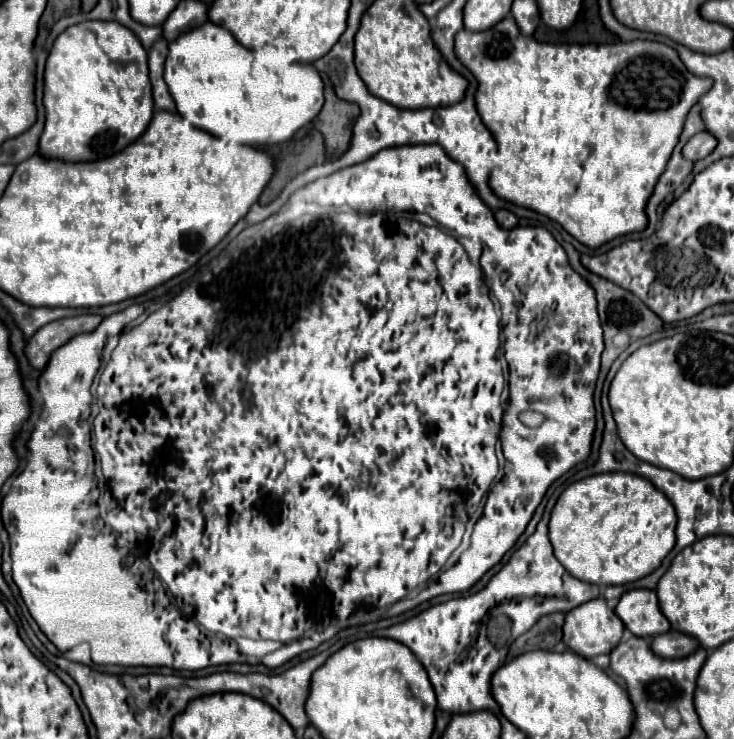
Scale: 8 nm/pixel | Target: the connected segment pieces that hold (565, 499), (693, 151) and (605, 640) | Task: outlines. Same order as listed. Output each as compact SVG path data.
M605 472L573 482L559 496L551 512L549 538L557 560L567 568L567 572L571 572L571 576L597 586L611 586L635 582L657 570L661 560L675 546L675 526L677 516L671 502L647 478L629 472Z
M699 132L695 134L683 148L683 156L689 160L701 160L705 156L709 156L717 146L717 138L711 132Z
M595 598L589 600L587 604L581 604L579 608L573 608L567 616L565 616L565 626L563 626L563 642L577 652L583 658L595 658L599 654L609 654L615 644L619 644L621 636L623 636L623 622L619 620L619 616L607 606L605 598Z

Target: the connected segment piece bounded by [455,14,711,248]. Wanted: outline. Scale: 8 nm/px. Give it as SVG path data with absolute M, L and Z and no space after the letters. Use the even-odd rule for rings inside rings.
M509 14L505 20L501 20L497 26L485 30L485 32L467 32L461 30L455 36L455 52L461 58L461 62L475 74L479 80L479 90L475 96L479 116L483 124L491 130L499 144L499 166L491 174L491 188L499 198L505 198L517 206L531 208L539 214L549 216L551 220L559 222L575 240L589 248L599 248L601 244L625 236L631 232L643 232L647 228L647 214L645 206L647 200L653 194L653 188L659 180L659 176L665 172L665 166L673 154L673 148L679 142L679 136L683 132L685 118L689 110L697 104L697 100L711 88L711 78L699 78L687 72L685 64L679 60L679 54L655 40L635 40L635 42L619 42L619 44L543 44L533 38L525 38L517 24L515 18Z

